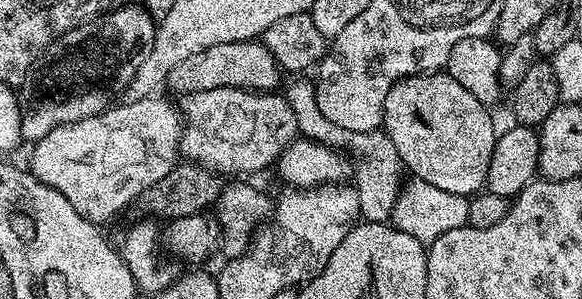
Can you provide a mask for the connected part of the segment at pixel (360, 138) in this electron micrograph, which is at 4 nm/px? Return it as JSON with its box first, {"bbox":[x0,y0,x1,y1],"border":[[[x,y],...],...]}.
{"bbox":[292,102,403,223],"border":[[[317,102],[294,103],[292,109],[297,117],[299,133],[304,138],[314,140],[316,143],[321,143],[334,150],[348,151],[347,149],[352,149],[355,154],[367,159],[365,175],[355,183],[360,201],[361,217],[369,223],[388,222],[392,218],[399,192],[403,186],[403,179],[400,175],[401,171],[403,173],[403,164],[389,135],[379,129],[376,131],[343,129],[342,126],[335,125],[333,121],[324,117]]]}

